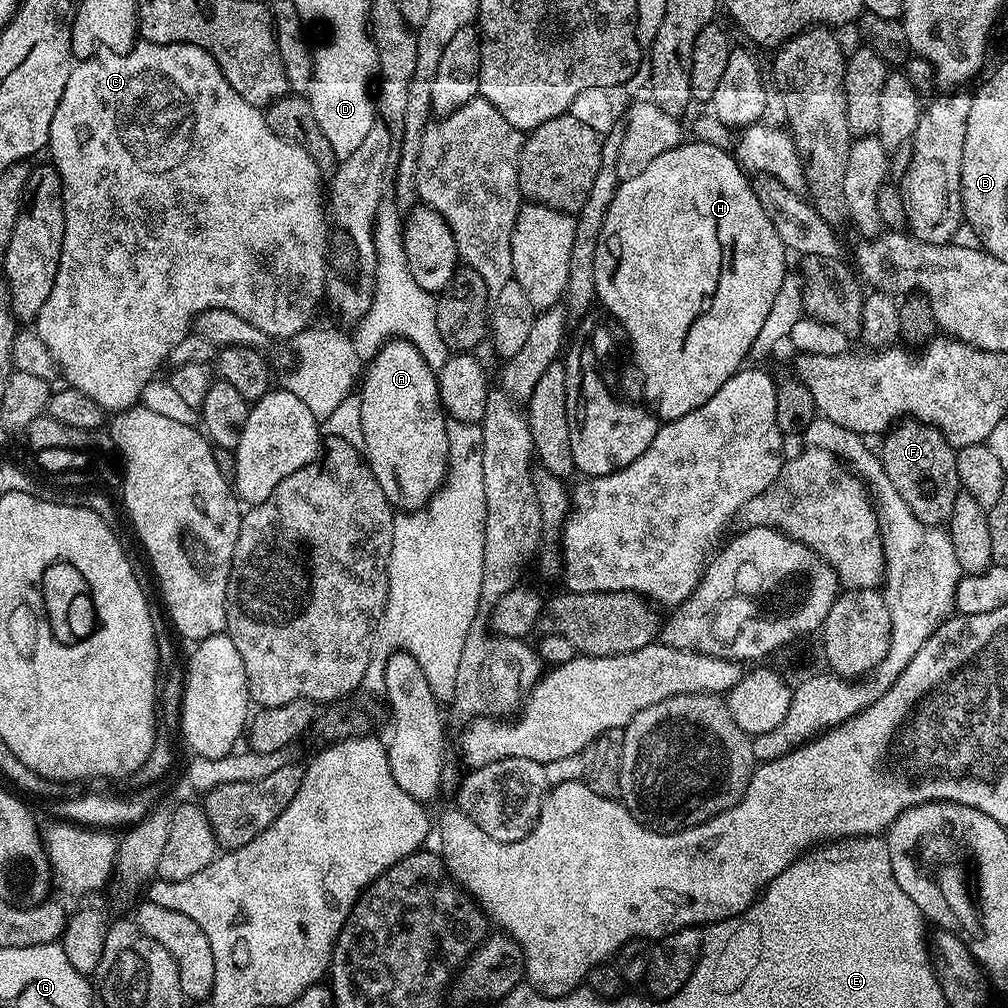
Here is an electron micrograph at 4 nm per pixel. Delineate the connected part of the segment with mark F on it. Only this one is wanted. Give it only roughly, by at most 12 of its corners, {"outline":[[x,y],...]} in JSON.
{"outline":[[897,423],[884,477],[914,518],[947,522],[962,490],[957,449],[938,429]]}

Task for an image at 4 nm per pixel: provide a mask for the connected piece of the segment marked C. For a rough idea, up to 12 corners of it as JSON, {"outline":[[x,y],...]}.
{"outline":[[193,44],[73,63],[34,331],[105,413],[207,308],[284,341],[322,173]]}

